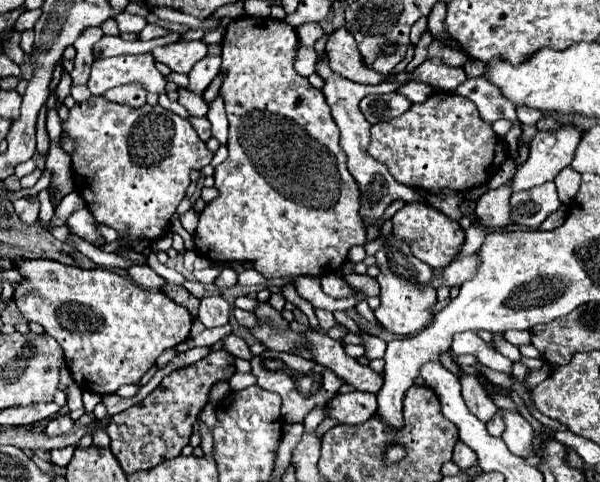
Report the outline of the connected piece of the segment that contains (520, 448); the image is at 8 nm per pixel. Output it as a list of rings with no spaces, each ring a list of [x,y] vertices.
[[[500,410],[500,412],[502,412],[502,420],[506,424],[502,440],[512,450],[512,454],[530,458],[530,446],[532,446],[532,438],[534,438],[532,426],[516,410]]]

